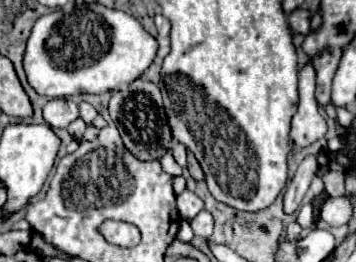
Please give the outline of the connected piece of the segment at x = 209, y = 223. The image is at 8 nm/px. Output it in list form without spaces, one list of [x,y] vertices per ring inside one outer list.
[[[200,211],[192,221],[190,221],[192,229],[194,229],[194,235],[196,237],[202,237],[202,239],[208,239],[212,235],[212,227],[214,227],[214,219],[208,211]]]

